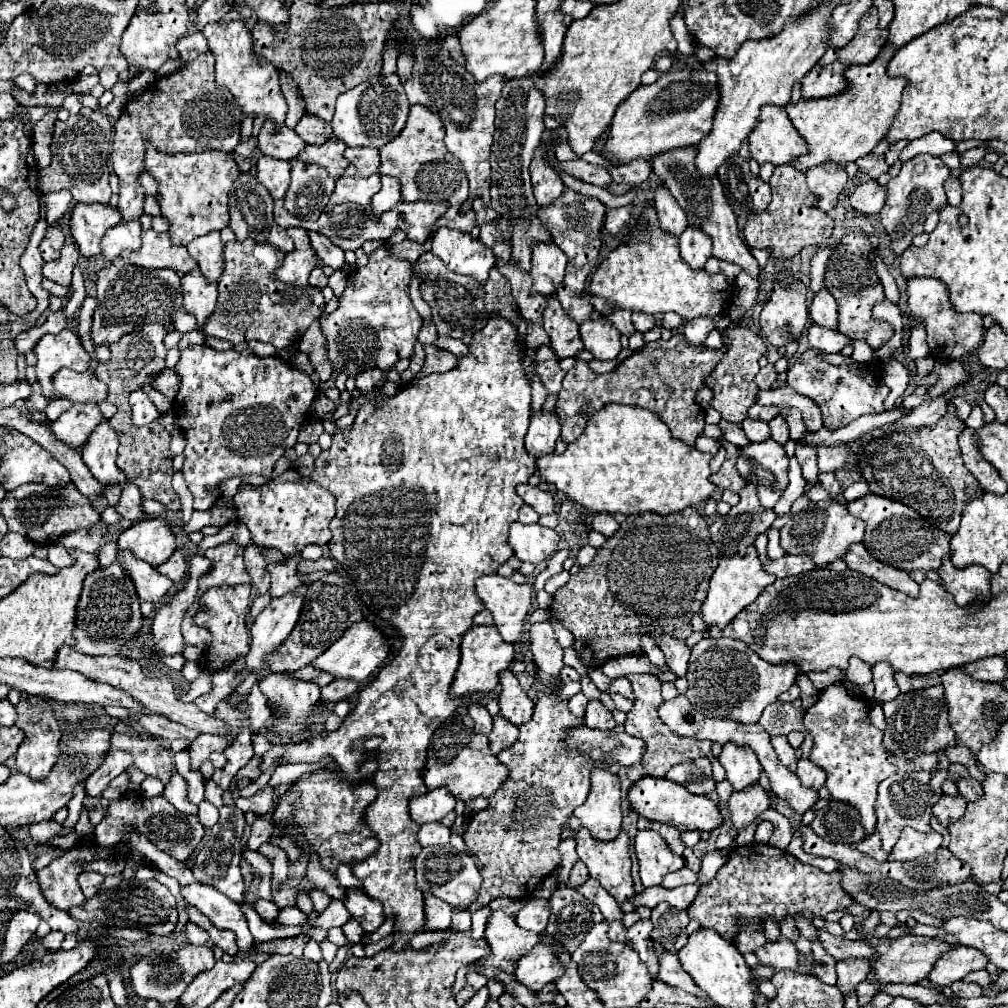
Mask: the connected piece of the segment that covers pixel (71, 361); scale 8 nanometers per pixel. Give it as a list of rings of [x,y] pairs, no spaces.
[[[64,329],[58,335],[44,335],[34,347],[34,353],[38,357],[36,377],[42,389],[52,387],[54,373],[58,373],[62,367],[74,371],[86,371],[90,367],[90,353],[70,329]]]

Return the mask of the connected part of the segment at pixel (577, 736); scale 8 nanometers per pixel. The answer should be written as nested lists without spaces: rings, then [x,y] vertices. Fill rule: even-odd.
[[[576,727],[568,731],[566,745],[580,749],[582,753],[590,753],[594,761],[614,759],[620,765],[634,765],[646,753],[646,743],[628,733],[616,731],[598,731],[590,727]]]

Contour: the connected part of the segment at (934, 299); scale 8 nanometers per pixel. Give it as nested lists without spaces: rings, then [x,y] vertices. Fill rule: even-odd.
[[[914,277],[908,281],[908,311],[910,311],[910,327],[916,319],[924,319],[926,331],[928,331],[928,345],[932,349],[932,355],[940,361],[960,359],[972,349],[976,349],[982,341],[982,317],[978,313],[958,313],[954,311],[946,285],[940,279],[932,277]]]

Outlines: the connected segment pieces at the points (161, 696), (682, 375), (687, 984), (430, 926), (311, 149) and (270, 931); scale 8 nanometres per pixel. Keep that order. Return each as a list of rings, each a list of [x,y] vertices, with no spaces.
[[[62,647],[58,651],[58,657],[56,657],[56,667],[78,671],[78,673],[82,673],[88,679],[110,683],[110,685],[114,685],[118,689],[124,689],[126,693],[134,695],[134,699],[138,699],[146,707],[148,713],[164,715],[164,717],[168,717],[168,719],[172,719],[176,723],[182,723],[182,725],[186,725],[190,729],[196,729],[198,733],[222,735],[222,731],[226,731],[226,725],[218,723],[218,719],[214,719],[214,715],[202,713],[194,703],[182,703],[182,701],[178,701],[176,695],[174,695],[172,679],[168,679],[168,677],[148,677],[142,671],[140,663],[134,661],[134,659],[126,659],[126,657],[90,657],[90,655],[74,651],[72,647]]]
[[[682,333],[670,337],[668,341],[658,339],[646,343],[642,349],[634,351],[626,361],[622,361],[612,373],[598,375],[586,361],[576,361],[576,365],[566,373],[562,389],[558,393],[556,413],[562,421],[562,439],[572,443],[578,439],[586,427],[590,415],[600,411],[608,403],[638,405],[656,413],[672,431],[672,435],[688,445],[694,445],[704,429],[704,409],[694,401],[696,389],[704,387],[706,375],[722,359],[720,349],[692,347]]]
[[[664,951],[662,957],[660,957],[660,973],[658,973],[658,979],[672,985],[672,987],[680,987],[692,995],[696,995],[698,999],[706,999],[706,995],[702,995],[702,991],[698,991],[698,987],[694,987],[694,981],[690,979],[690,975],[684,971],[678,955],[674,953],[668,953]]]
[[[424,894],[424,913],[426,915],[424,931],[446,929],[450,925],[452,909],[434,895]]]
[[[330,137],[324,145],[306,145],[306,151],[302,151],[302,155],[298,155],[298,159],[306,161],[306,163],[318,163],[318,165],[326,167],[334,179],[338,179],[344,175],[344,171],[348,167],[348,161],[342,155],[344,149],[346,149],[346,143],[342,143],[342,139]]]
[[[242,905],[242,913],[248,919],[248,925],[254,931],[254,941],[274,941],[274,939],[286,939],[286,937],[296,937],[300,933],[304,933],[304,927],[282,927],[282,929],[274,929],[270,925],[266,925],[258,913],[254,911],[254,907],[246,907]]]

